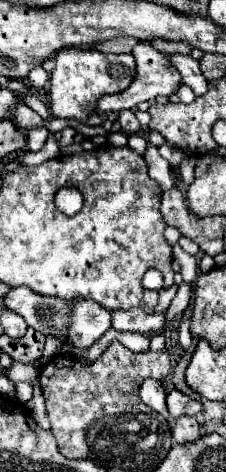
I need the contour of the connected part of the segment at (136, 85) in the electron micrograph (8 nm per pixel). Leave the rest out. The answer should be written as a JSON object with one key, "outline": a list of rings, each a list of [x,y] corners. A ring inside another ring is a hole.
{"outline":[[[138,42],[132,50],[132,56],[136,58],[136,66],[138,66],[138,76],[134,78],[134,82],[130,84],[130,88],[126,88],[124,92],[118,94],[106,94],[96,102],[96,108],[92,110],[92,114],[108,114],[108,112],[120,112],[124,108],[132,110],[136,108],[136,104],[148,100],[154,102],[154,98],[158,96],[170,96],[176,92],[176,88],[180,86],[180,74],[176,74],[176,68],[168,66],[168,60],[164,58],[162,52],[158,52],[154,46]]]}

